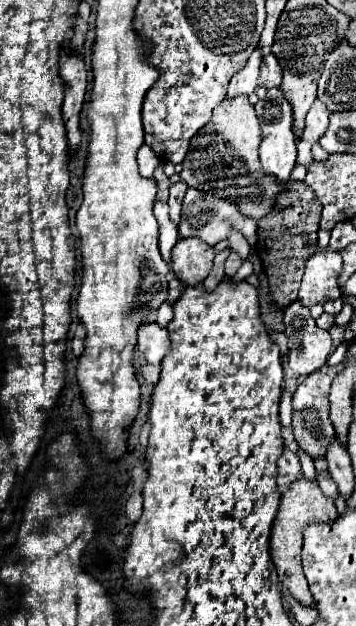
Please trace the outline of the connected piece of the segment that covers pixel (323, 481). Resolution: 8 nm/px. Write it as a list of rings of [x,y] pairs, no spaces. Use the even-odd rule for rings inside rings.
[[[318,473],[318,485],[328,493],[328,497],[336,499],[338,487],[336,487],[336,483],[332,481],[332,477],[328,477],[328,475],[324,475],[324,473]]]

